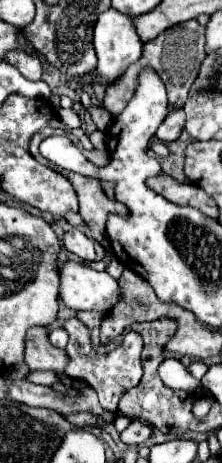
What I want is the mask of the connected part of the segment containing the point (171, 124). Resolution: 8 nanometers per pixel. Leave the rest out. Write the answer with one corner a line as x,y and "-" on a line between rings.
174,107
170,109
168,117
164,119
164,123
158,127
156,131
156,137
160,141
174,141
180,137
180,131
184,129
184,121
186,121
186,115
180,107

